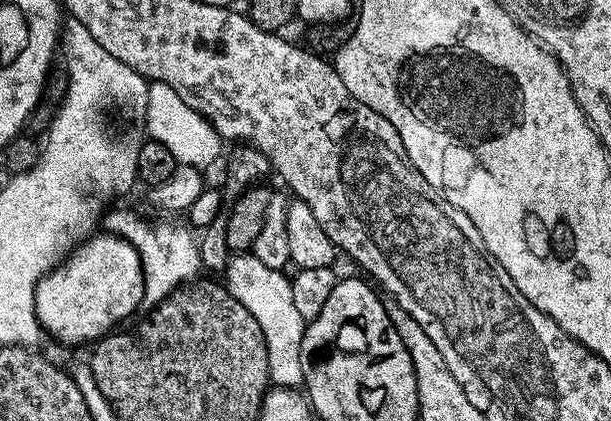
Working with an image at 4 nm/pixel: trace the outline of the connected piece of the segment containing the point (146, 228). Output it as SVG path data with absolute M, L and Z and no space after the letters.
M118 210L114 219L103 217L100 226L103 231L113 231L119 238L126 238L136 248L142 261L144 299L147 303L163 302L173 290L193 283L199 277L198 270L200 271L202 261L198 255L198 242L190 239L191 231L185 225L182 227L174 222L145 222L130 210Z

